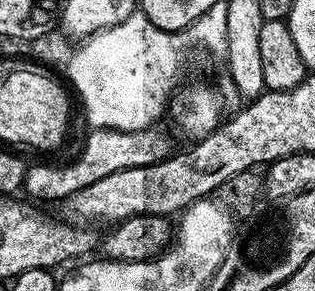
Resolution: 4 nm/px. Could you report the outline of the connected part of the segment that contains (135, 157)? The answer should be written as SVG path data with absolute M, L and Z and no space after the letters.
M159 127L138 129L137 131L92 128L90 132L87 142L83 145L83 154L76 161L71 161L68 165L28 164L22 192L28 193L26 196L32 202L55 201L55 203L61 203L69 195L77 195L77 191L85 191L85 187L89 187L89 183L97 183L97 179L105 179L105 175L113 175L113 171L156 165L169 153L167 137L159 130Z

